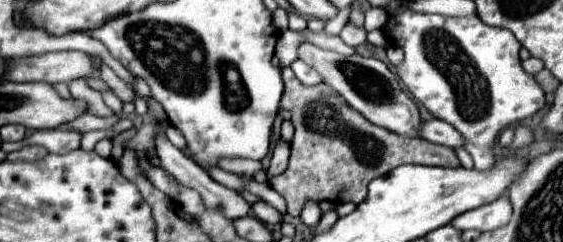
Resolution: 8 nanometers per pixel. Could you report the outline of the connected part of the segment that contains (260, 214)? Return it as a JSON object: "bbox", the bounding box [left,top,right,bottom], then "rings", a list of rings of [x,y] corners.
{"bbox":[252,202,282,224],"rings":[[[258,202],[252,208],[256,212],[256,218],[262,220],[262,222],[266,222],[266,224],[280,224],[282,222],[282,214],[276,208],[272,208],[270,204],[266,204],[266,202]]]}

